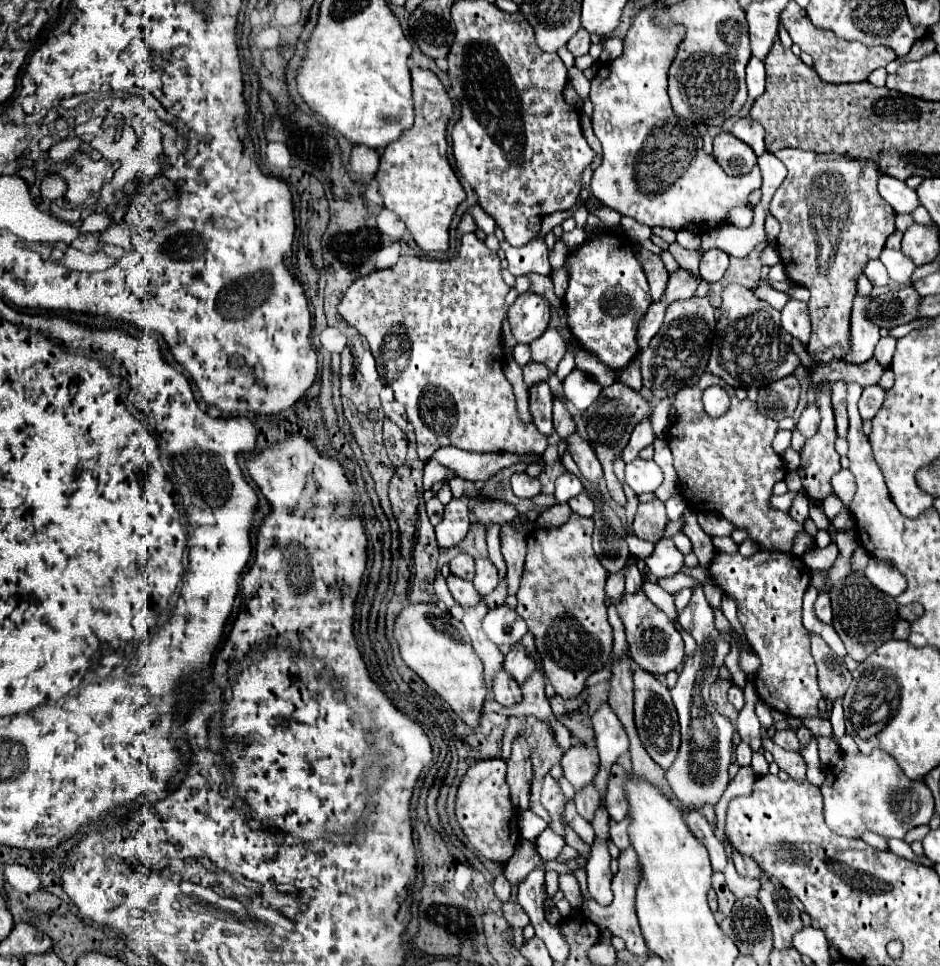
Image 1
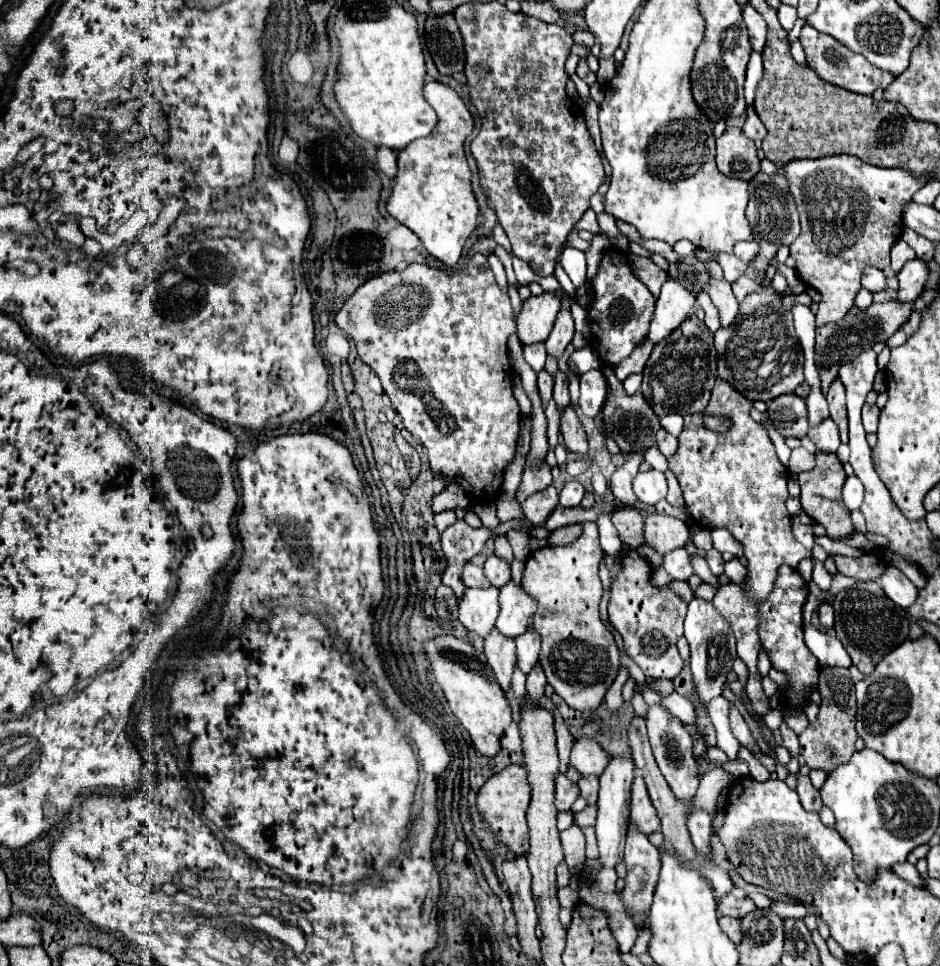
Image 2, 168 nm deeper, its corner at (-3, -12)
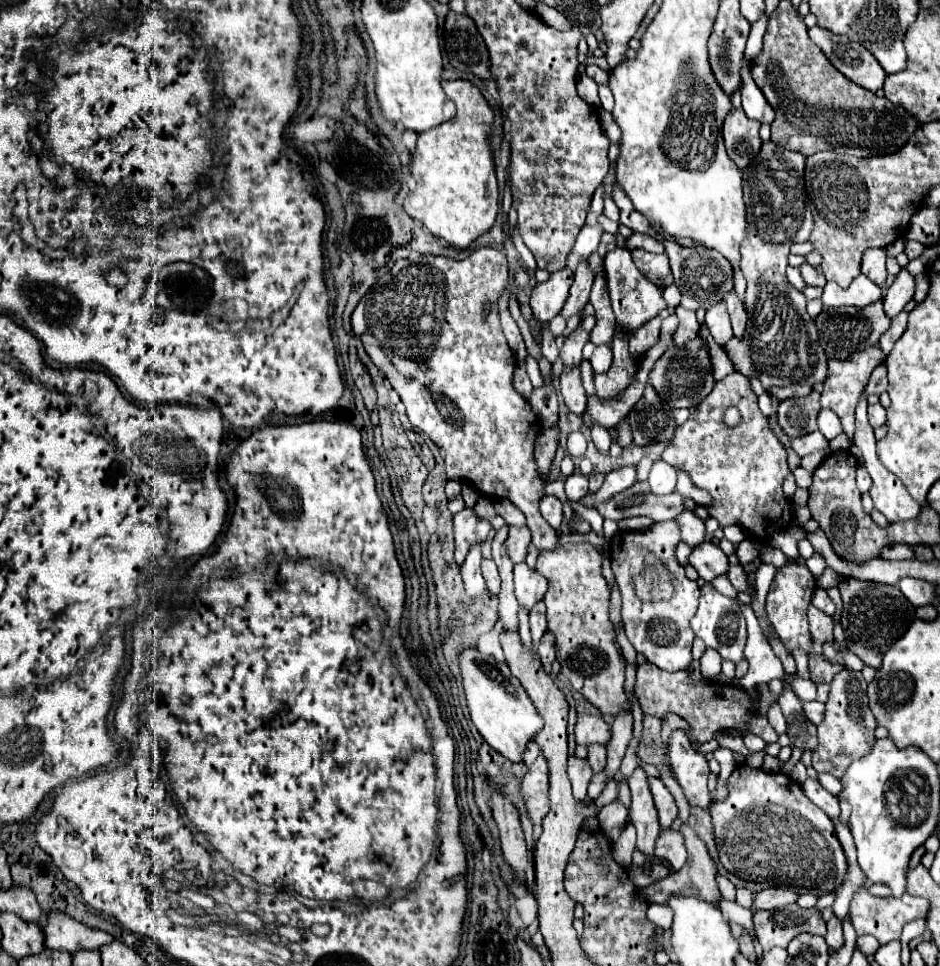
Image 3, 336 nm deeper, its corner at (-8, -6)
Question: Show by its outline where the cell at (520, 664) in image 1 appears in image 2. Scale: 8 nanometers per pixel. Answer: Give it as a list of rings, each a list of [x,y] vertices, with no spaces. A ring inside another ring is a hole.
[[[529,629],[523,635],[519,635],[519,639],[515,639],[517,645],[517,667],[529,675],[529,671],[535,667],[537,657],[539,657],[539,649],[541,649],[541,641],[539,635]]]

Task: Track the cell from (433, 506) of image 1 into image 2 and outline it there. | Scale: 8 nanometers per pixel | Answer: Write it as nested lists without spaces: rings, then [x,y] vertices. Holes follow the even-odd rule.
[[[441,511],[441,513],[435,515],[435,527],[437,527],[439,533],[443,533],[443,531],[445,531],[451,523],[455,523],[455,521],[457,521],[457,517],[455,517],[453,511]]]

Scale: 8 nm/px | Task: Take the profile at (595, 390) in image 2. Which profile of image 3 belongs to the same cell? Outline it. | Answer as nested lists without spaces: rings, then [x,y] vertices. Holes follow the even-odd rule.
[[[608,345],[596,347],[590,357],[590,363],[592,363],[594,373],[606,373],[612,365],[612,347],[608,347]]]

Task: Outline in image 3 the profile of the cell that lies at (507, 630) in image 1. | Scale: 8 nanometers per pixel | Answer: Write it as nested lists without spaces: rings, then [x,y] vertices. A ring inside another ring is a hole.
[[[526,563],[514,565],[514,585],[516,597],[526,609],[532,609],[548,589],[546,577],[536,573],[536,569],[530,569]]]

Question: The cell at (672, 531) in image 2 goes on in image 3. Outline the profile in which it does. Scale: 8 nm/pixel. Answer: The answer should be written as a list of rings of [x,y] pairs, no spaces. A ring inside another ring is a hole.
[[[684,511],[676,517],[678,525],[680,525],[680,533],[682,533],[682,541],[688,543],[690,547],[696,547],[704,541],[706,537],[706,525],[700,517],[696,517],[692,511]]]

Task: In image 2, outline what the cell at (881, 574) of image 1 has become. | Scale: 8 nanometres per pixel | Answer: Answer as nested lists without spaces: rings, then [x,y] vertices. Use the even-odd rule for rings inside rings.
[[[887,565],[887,569],[883,571],[881,579],[877,581],[885,595],[899,607],[907,609],[915,603],[917,599],[917,587],[903,575],[903,571],[899,571],[895,565]]]

